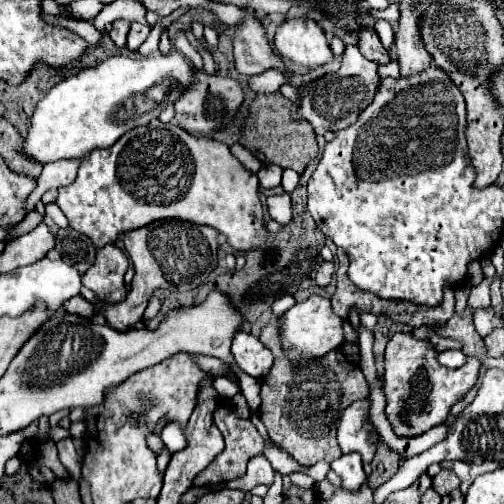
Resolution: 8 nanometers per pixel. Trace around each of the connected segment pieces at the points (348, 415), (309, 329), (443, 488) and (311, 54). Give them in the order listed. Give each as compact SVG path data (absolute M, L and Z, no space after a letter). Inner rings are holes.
M358 400L354 404L350 404L340 420L338 420L338 444L342 448L344 454L350 452L358 452L362 456L364 464L370 464L376 452L376 446L370 438L370 426L366 422L368 416L368 408L370 402L368 400Z
M310 296L308 300L294 304L280 316L280 340L284 346L284 354L288 354L294 366L296 362L300 362L300 358L320 358L344 342L342 318L332 312L328 298Z
M440 470L434 478L432 478L432 488L438 492L438 494L448 494L452 492L454 488L460 486L460 478L452 472L452 470Z
M304 16L286 20L278 26L274 50L278 56L306 68L318 68L334 58L324 30Z

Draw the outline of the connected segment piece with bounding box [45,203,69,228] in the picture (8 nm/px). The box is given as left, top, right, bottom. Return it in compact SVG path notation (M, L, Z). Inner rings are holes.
M56 203L45 205L45 214L52 218L52 220L60 227L67 228L69 223L62 211L58 208Z

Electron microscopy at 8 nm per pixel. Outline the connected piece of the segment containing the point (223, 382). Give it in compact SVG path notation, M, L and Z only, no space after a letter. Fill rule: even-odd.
M225 376L216 377L213 386L220 396L227 398L232 398L240 391L238 384L232 382Z

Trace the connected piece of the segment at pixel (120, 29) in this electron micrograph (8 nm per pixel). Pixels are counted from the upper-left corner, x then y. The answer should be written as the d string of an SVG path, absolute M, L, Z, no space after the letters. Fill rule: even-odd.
M116 20L116 22L112 24L110 38L114 40L114 44L116 44L116 46L126 46L128 30L130 30L130 22L126 22L126 20Z

